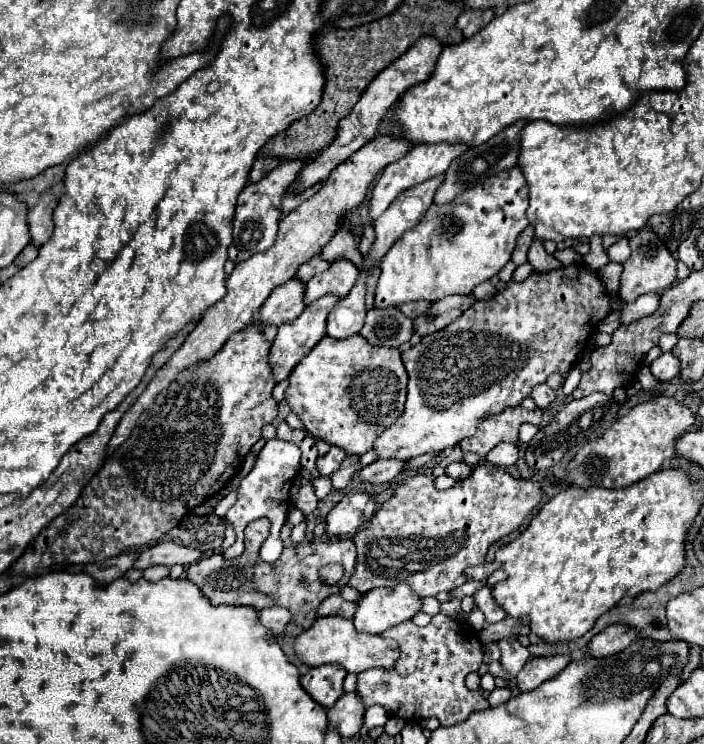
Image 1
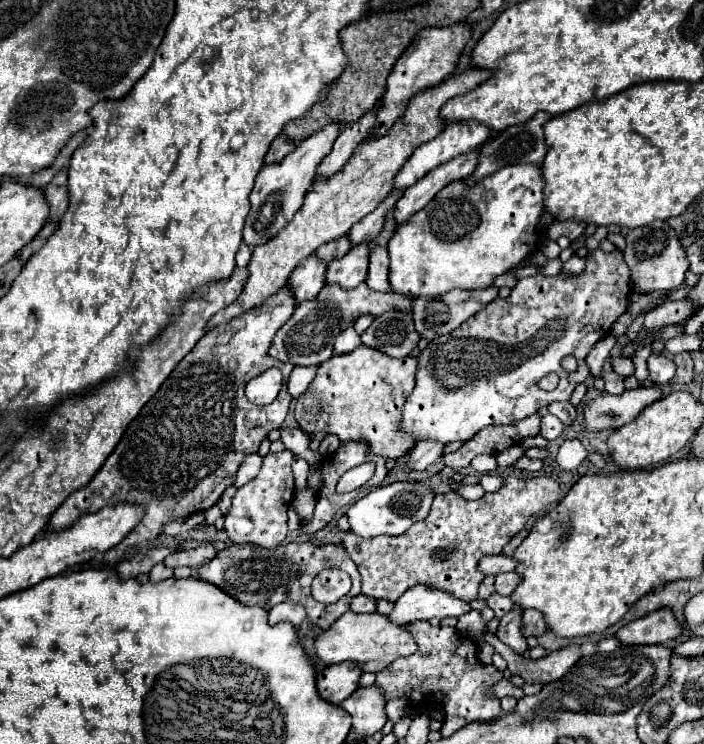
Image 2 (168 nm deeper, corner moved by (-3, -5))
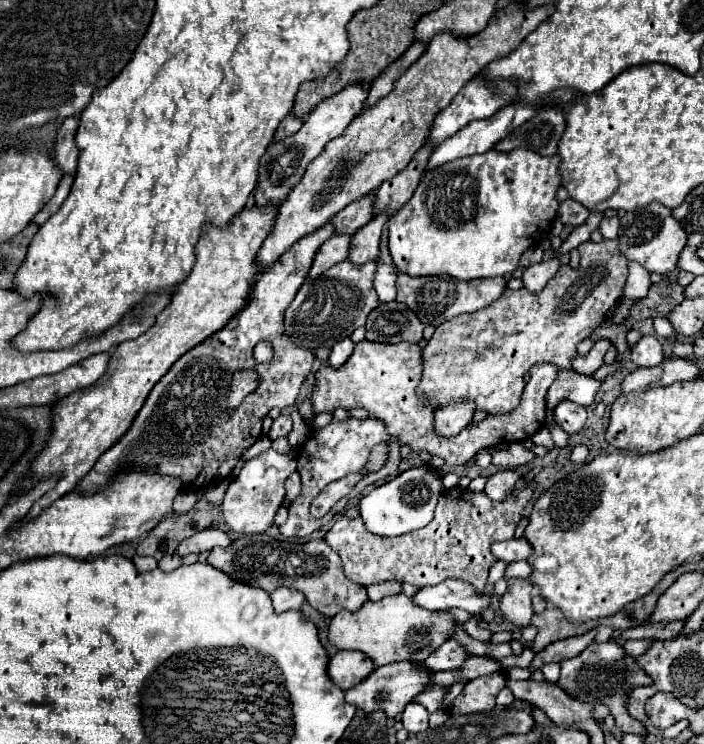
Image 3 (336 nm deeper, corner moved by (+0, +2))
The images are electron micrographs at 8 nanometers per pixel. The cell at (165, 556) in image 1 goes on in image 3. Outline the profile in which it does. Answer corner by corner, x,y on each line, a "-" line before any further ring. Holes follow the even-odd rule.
210,527
210,529
204,529
204,531
200,531
200,533
184,539
178,545
176,555
184,557
188,553
206,553
206,551
210,551
214,547
228,547
230,543
232,543
232,539
230,539
230,535
226,531

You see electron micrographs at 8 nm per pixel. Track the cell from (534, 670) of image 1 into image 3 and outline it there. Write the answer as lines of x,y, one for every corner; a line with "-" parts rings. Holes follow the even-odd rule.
588,631
588,633
580,635
580,637
568,637
564,641
556,641
552,645
544,647
542,651
538,651
530,667
532,669
542,669
544,665
562,663
562,661
566,661
570,657
576,657
576,655
580,655
580,651
584,651
590,645
594,635
596,635
596,631

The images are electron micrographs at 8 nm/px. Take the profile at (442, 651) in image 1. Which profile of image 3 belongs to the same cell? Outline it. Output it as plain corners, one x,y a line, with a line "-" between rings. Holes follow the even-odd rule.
502,671
468,681
452,705
452,715
492,711
496,707
494,699
504,689
504,685
506,685
506,675

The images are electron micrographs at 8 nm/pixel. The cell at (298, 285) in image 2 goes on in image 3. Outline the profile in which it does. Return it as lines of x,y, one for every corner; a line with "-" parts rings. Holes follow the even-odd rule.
332,235
318,251
316,257
312,261
310,273
308,273
308,281
316,279
318,275
322,275
324,271
328,271
332,265
340,263
346,259
348,255
348,247
350,247
350,235

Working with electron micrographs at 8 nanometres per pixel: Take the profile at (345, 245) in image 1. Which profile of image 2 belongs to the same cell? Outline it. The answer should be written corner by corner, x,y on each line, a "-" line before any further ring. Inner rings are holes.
397,188
393,190
387,200
383,200
371,214
367,214
363,220
359,220
359,224
355,224
349,232
349,238
351,238
351,246
357,246
357,244
363,244
363,242
371,242
381,230
383,230
383,222
385,222
385,214
389,210
395,208
397,200
403,196
405,190

